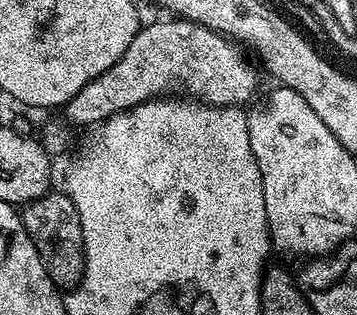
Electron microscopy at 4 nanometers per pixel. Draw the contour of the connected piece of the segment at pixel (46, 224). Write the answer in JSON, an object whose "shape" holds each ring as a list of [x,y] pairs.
{"shape":[[[48,190],[40,199],[22,208],[21,218],[25,233],[33,241],[49,277],[60,289],[70,289],[81,281],[85,269],[85,241],[81,233],[81,217],[77,217],[77,205],[73,205],[70,195],[62,190]]]}

